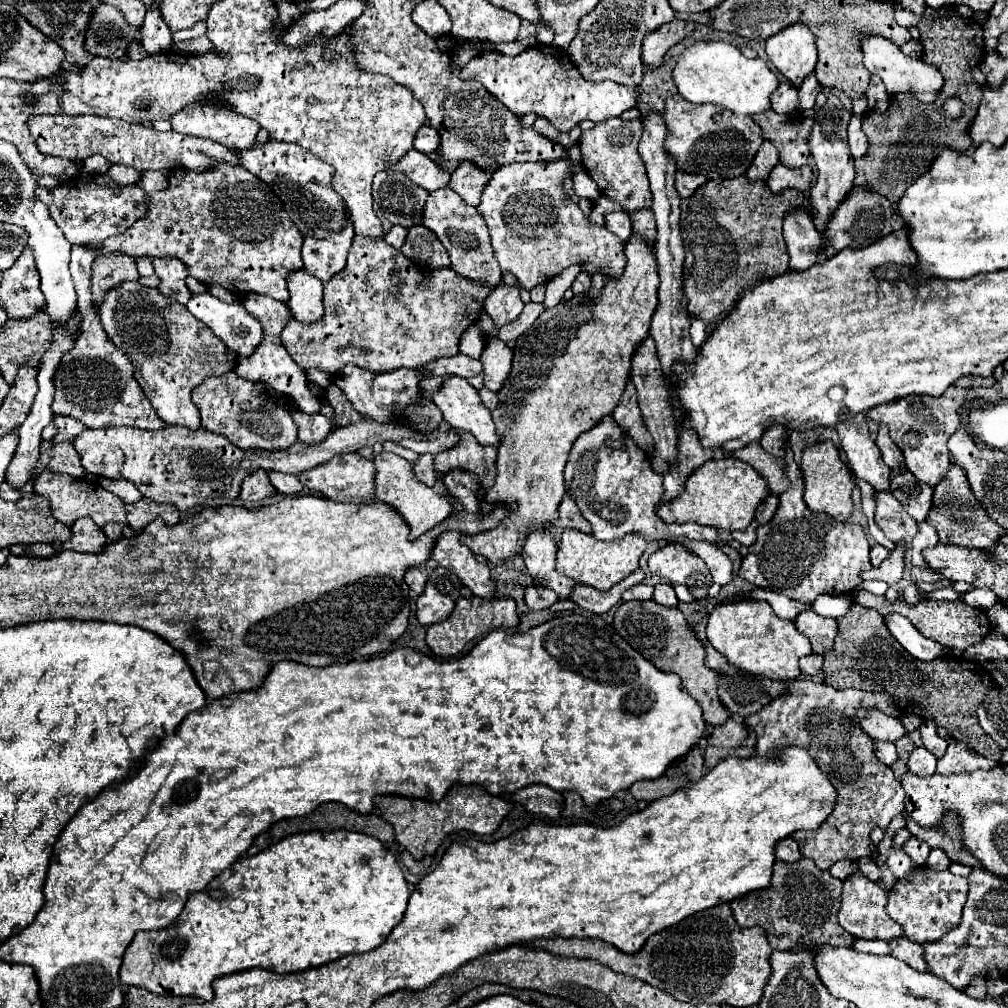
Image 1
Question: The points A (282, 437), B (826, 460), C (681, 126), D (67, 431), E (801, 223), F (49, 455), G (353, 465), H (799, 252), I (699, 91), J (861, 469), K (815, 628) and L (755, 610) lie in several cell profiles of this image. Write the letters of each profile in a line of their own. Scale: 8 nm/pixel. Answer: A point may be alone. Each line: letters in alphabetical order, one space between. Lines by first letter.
A
B
C
D
E H
F
G
I
J
K
L

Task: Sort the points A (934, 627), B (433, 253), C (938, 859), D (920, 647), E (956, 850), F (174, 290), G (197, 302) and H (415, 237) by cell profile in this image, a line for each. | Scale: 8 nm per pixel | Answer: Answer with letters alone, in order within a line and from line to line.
A
B H
C
D
E
F
G

